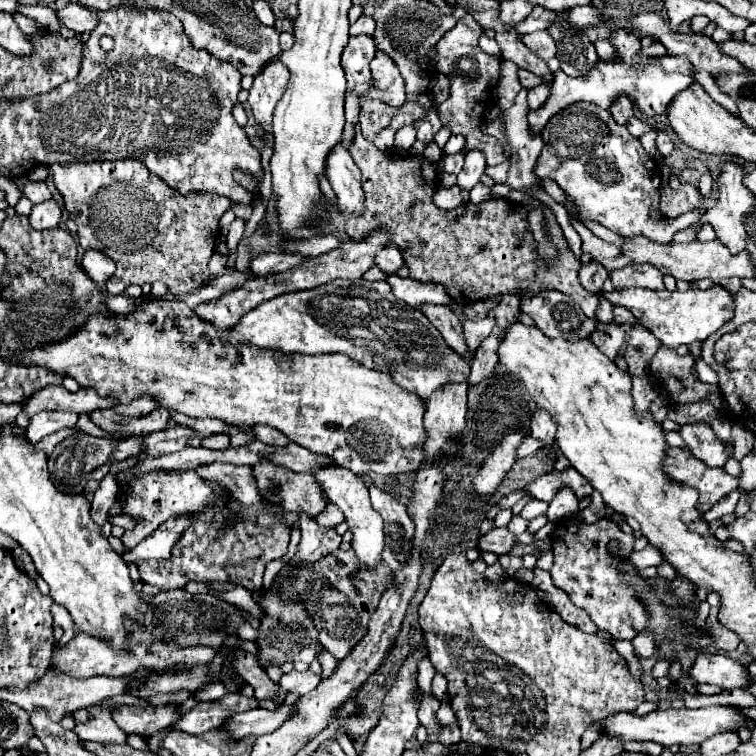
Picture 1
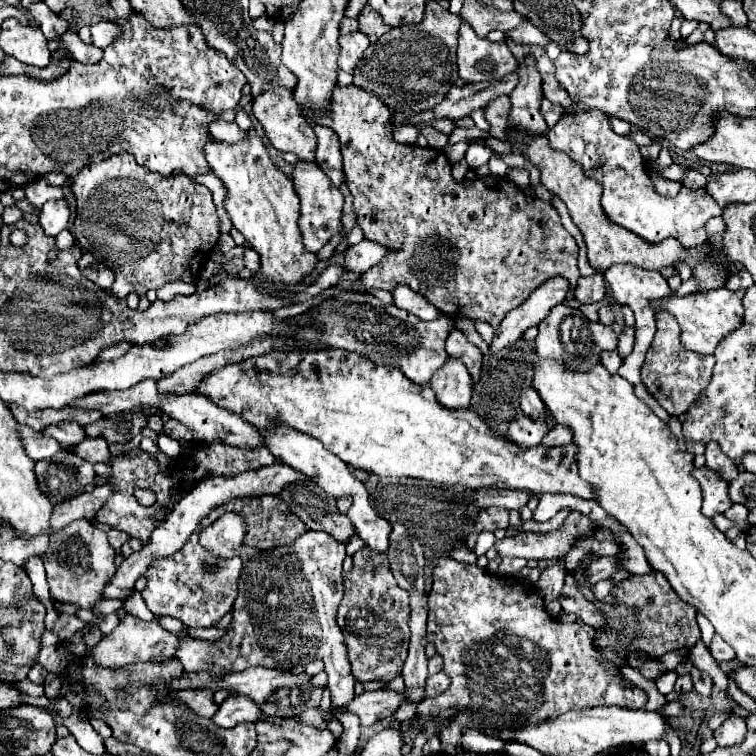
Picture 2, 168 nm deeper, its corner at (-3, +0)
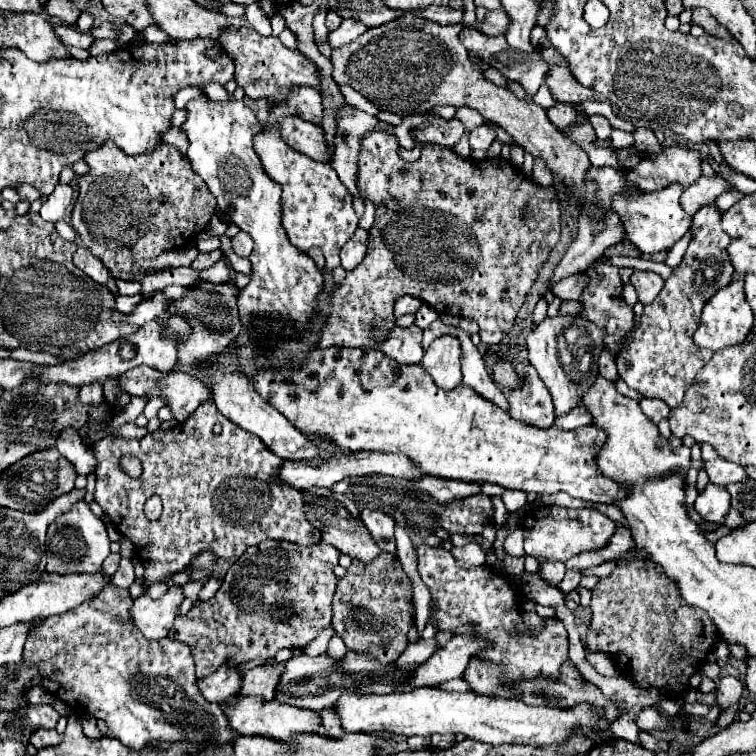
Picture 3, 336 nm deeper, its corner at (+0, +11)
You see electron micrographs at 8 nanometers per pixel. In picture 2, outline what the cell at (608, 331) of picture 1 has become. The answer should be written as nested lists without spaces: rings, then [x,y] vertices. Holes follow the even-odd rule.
[[[603,351],[601,353],[601,363],[605,365],[605,369],[609,369],[609,373],[617,373],[617,369],[621,367],[621,357],[617,355],[617,351]]]

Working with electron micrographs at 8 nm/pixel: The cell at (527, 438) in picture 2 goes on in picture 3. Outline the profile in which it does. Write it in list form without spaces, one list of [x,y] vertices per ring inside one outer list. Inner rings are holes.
[[[532,364],[524,366],[522,386],[508,394],[508,402],[510,402],[510,416],[526,424],[548,428],[556,420],[552,396],[550,392],[546,392],[546,386],[542,384]]]

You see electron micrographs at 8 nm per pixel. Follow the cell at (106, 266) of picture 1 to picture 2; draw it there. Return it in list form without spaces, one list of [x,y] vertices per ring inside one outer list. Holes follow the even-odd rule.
[[[83,253],[81,261],[79,261],[79,269],[81,269],[81,273],[83,273],[89,281],[93,281],[97,287],[101,287],[101,289],[105,289],[105,291],[111,289],[111,285],[113,285],[113,281],[115,281],[113,269],[109,269],[105,263],[97,261],[91,253]]]

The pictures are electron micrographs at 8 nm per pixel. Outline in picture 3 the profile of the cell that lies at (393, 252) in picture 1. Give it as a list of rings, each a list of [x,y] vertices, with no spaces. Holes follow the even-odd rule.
[[[358,228],[354,232],[354,236],[344,244],[344,248],[340,252],[340,260],[342,260],[342,268],[346,272],[354,270],[362,262],[362,258],[366,256],[366,244],[368,244],[368,232],[362,228]]]

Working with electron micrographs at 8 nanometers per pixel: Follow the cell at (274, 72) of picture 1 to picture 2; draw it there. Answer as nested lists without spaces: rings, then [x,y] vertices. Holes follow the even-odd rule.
[[[273,87],[273,89],[257,95],[253,99],[253,115],[263,125],[265,135],[269,137],[271,145],[277,151],[291,151],[305,161],[313,161],[317,137],[313,133],[313,127],[309,123],[305,123],[305,117],[301,115],[301,111],[297,111],[297,103],[293,103],[293,99],[289,99],[289,91],[291,89],[287,89],[287,87]]]

